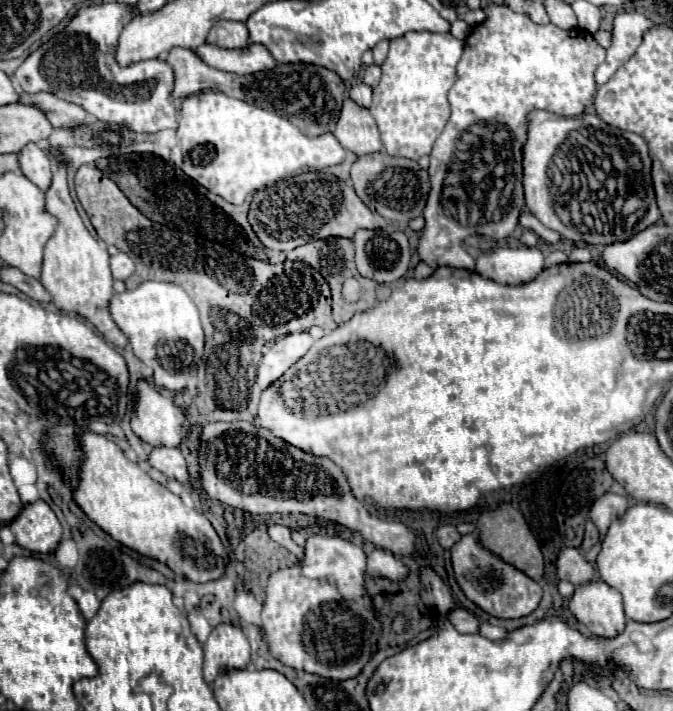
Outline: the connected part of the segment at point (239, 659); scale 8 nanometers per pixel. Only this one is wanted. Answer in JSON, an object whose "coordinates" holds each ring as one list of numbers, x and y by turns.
{"coordinates":[[218,625,204,643,204,681,210,685,228,669,246,669,250,665,250,645,240,627]]}

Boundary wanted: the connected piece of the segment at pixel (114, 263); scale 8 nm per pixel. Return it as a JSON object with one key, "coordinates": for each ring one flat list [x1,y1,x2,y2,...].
{"coordinates":[[118,253,118,255,110,257,110,269,112,269,114,279,124,281,134,273,134,261,126,253]]}

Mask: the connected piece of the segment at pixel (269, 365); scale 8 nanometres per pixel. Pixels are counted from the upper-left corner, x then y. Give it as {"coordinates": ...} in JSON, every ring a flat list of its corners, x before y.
{"coordinates":[[290,333,278,339,274,345,268,345,258,363,253,393,257,395,272,381,282,377,282,373,290,369,292,363,296,363,312,347,312,343,314,339,308,333]]}

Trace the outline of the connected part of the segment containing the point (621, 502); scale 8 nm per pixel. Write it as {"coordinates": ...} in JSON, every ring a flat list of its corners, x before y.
{"coordinates":[[604,493,602,497,598,497,598,499,594,501,594,505,592,505,592,509,590,509,590,519,592,519,592,523,598,527,600,537,604,537,604,533,608,531,608,525,610,525,616,517,624,515,626,507,628,507,626,497,614,495,614,493]]}

